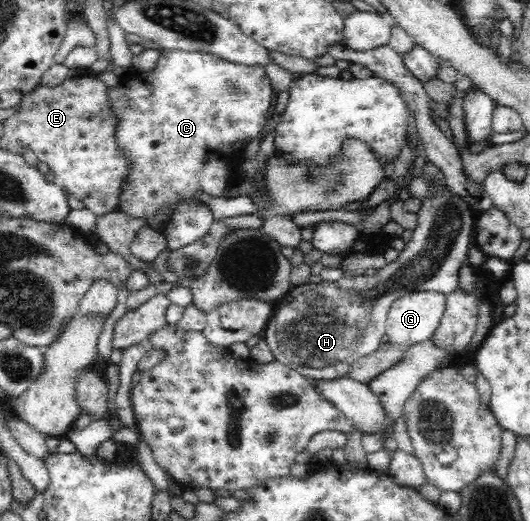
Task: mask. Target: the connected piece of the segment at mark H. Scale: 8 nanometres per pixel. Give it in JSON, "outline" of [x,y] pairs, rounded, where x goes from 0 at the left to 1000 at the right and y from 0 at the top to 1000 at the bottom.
{"outline":[[[826,372],[811,384],[798,384],[796,399],[787,407],[787,436],[777,457],[764,468],[747,499],[713,518],[708,530],[683,528],[653,532],[634,541],[608,539],[553,551],[545,562],[519,580],[521,591],[504,618],[494,651],[506,658],[513,679],[525,681],[532,699],[564,714],[587,729],[630,729],[653,722],[668,691],[683,687],[717,668],[726,643],[730,603],[738,583],[760,568],[796,559],[847,562],[868,555],[864,532],[868,516],[883,509],[883,482],[892,466],[896,424],[885,392],[866,376]]]}

